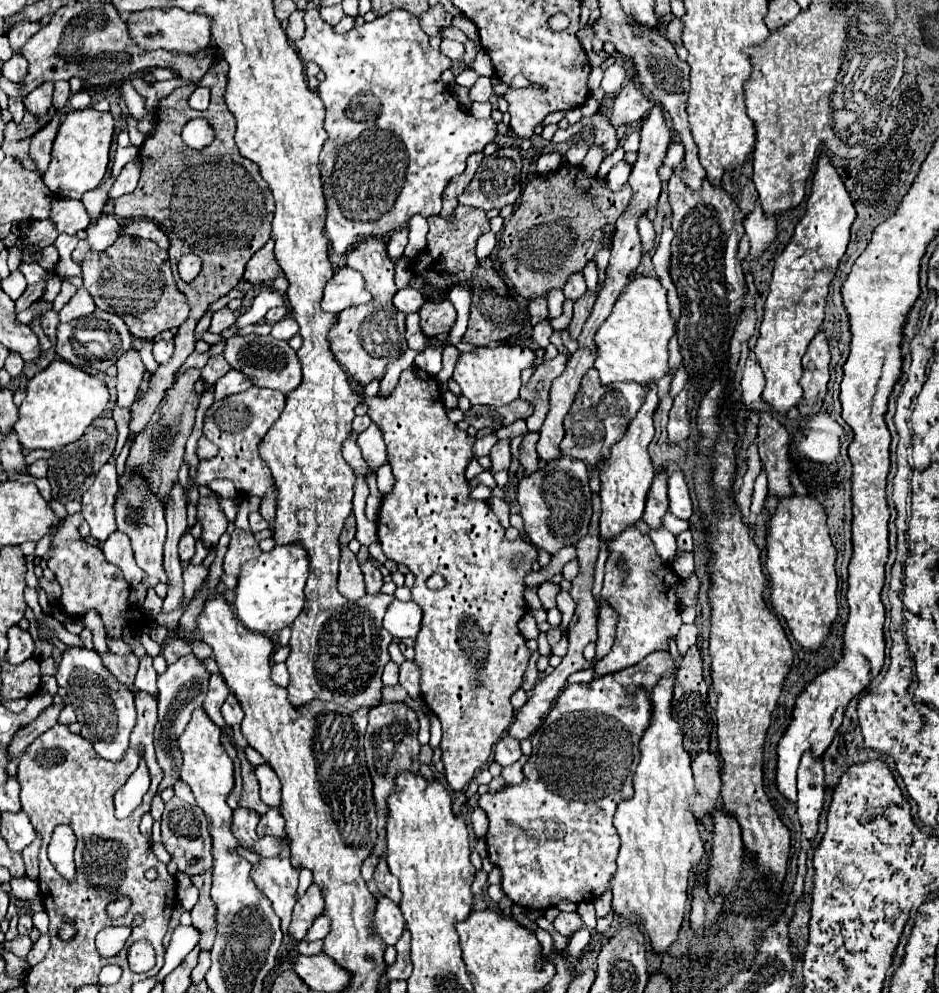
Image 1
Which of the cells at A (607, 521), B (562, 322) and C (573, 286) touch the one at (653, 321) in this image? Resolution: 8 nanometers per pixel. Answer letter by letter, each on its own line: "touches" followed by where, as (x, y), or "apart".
A: touches (650, 380)
B: apart
C: apart

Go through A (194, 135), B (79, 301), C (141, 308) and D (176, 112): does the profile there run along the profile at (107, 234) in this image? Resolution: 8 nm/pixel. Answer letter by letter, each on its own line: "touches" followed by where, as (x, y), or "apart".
A: apart
B: apart
C: touches (108, 247)
D: touches (116, 218)

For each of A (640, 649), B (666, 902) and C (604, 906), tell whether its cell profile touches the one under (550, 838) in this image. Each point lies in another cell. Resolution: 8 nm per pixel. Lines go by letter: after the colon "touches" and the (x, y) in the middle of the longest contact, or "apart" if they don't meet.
A: touches (633, 664)
B: touches (636, 767)
C: touches (601, 895)

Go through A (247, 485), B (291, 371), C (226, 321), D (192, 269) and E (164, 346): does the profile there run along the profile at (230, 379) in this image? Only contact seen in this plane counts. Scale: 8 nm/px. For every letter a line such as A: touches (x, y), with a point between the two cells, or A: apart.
A: touches (233, 394)
B: touches (242, 374)
C: apart
D: apart
E: apart

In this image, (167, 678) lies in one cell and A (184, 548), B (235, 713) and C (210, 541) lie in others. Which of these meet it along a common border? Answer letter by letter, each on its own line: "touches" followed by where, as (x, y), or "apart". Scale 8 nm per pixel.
A: apart
B: apart
C: apart

